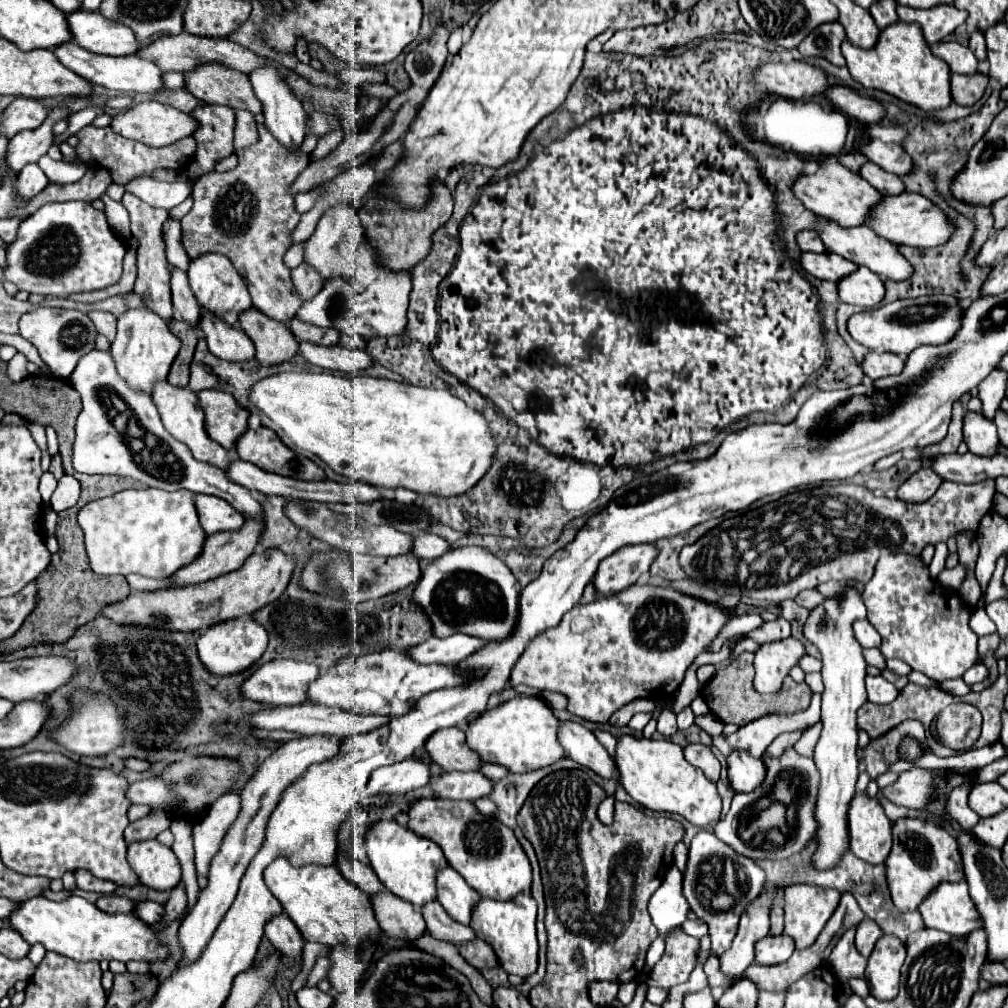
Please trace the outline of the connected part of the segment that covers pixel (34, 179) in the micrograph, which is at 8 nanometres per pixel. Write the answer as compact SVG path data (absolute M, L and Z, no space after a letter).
M36 162L26 164L20 170L20 174L18 174L18 194L24 200L28 200L30 196L36 196L46 186L48 186L48 178L46 178L46 174L42 172L42 168Z

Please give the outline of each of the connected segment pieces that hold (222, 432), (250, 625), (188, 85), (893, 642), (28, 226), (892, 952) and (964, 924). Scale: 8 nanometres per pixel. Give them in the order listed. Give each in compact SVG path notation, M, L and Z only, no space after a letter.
M218 390L198 392L200 406L204 410L204 426L208 436L226 450L234 450L242 432L248 430L248 410L240 408L236 400Z
M244 616L244 618L218 622L210 626L206 632L202 632L198 638L198 656L210 672L222 676L250 668L264 654L266 646L268 646L266 628L260 622L256 622L254 616Z
M222 62L198 64L184 74L184 88L206 104L222 104L234 110L262 112L260 100L252 92L248 74Z
M894 552L884 554L870 582L866 582L862 600L868 608L868 622L882 636L880 652L884 658L904 660L912 670L942 682L960 678L978 658L978 636L968 626L972 608L964 604L956 590L946 590L930 576L920 556Z
M90 202L44 204L36 214L20 222L16 240L8 244L4 278L30 294L66 298L70 294L102 290L106 286L116 284L122 278L124 252L126 252L126 244L122 238L118 238L118 234L114 236L104 210L96 210Z
M882 936L882 940L878 940L866 966L866 982L870 984L870 994L874 998L894 1000L898 996L898 980L900 980L900 968L904 964L904 958L906 958L906 946L898 938Z
M964 880L958 884L940 884L918 910L928 928L942 930L958 938L966 938L970 932L984 928Z

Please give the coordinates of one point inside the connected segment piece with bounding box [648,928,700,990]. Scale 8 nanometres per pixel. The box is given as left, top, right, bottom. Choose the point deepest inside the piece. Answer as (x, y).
(676, 965)

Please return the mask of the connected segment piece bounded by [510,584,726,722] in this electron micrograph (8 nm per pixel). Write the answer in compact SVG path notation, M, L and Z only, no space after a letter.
M634 584L616 596L600 598L592 604L578 604L578 608L566 612L558 628L538 634L514 664L510 686L524 684L536 690L562 692L568 696L568 710L572 714L592 722L608 722L612 712L634 698L666 700L672 696L682 684L686 668L714 640L724 622L726 616L716 604L684 596L674 588Z

